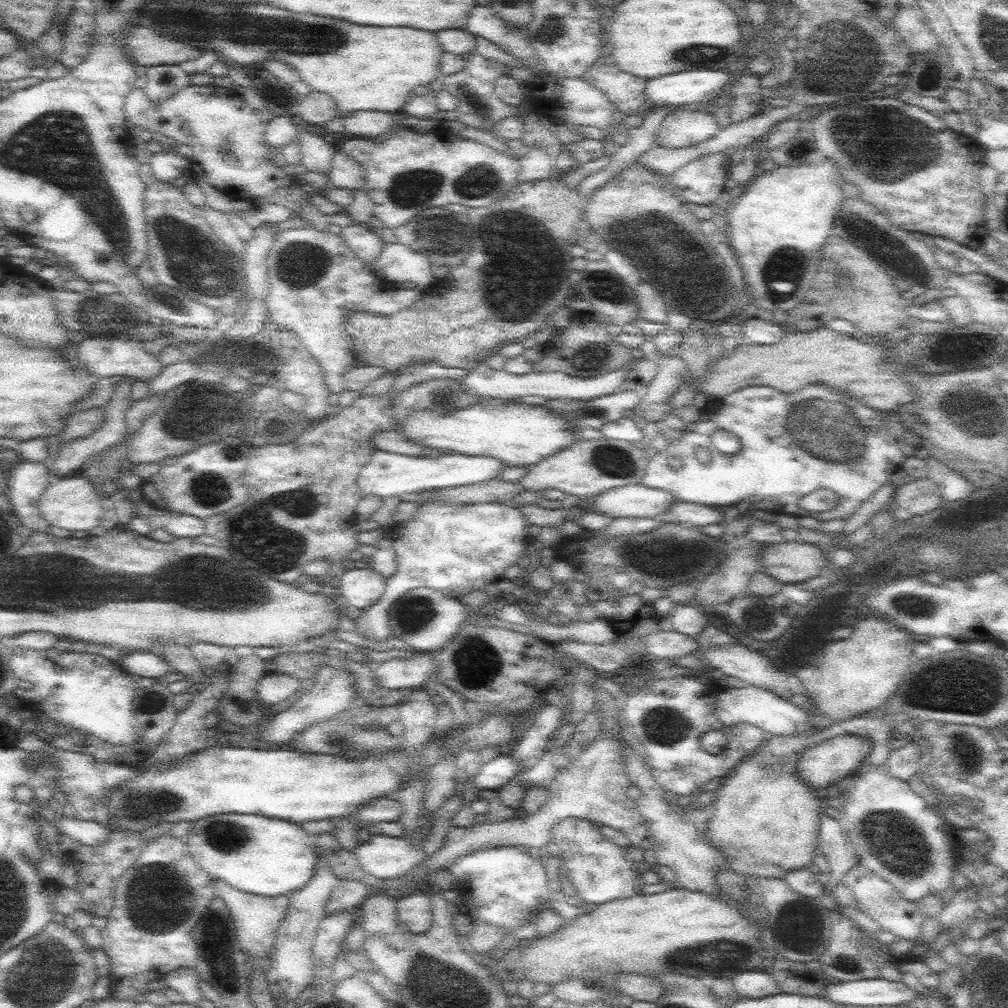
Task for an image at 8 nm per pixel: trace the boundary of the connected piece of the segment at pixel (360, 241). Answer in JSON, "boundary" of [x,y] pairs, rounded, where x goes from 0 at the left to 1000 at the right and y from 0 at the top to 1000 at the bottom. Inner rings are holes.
{"boundary":[[[349,222],[349,224],[343,224],[338,230],[338,236],[342,238],[342,241],[353,252],[353,254],[359,259],[363,259],[368,263],[368,260],[375,257],[381,240],[379,234],[365,228],[363,224],[359,222]]]}

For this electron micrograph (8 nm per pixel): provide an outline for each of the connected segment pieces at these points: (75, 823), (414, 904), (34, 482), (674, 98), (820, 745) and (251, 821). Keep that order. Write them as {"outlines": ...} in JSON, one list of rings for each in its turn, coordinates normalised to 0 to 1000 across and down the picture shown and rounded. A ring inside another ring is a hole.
{"outlines":[[[[60,810],[57,813],[60,826],[77,833],[81,838],[97,839],[110,824],[93,813],[81,813],[75,810],[72,812]]],[[[408,886],[394,895],[396,915],[406,926],[420,927],[430,915],[430,894],[425,886]]],[[[23,456],[11,467],[6,491],[21,520],[34,529],[50,531],[51,521],[39,505],[40,494],[49,481],[49,469],[43,459]]],[[[692,68],[643,78],[641,88],[639,88],[639,91],[641,91],[639,95],[645,99],[646,107],[644,111],[649,111],[653,107],[690,106],[692,101],[708,100],[708,96],[710,96],[710,99],[713,99],[716,95],[717,99],[719,99],[721,93],[716,90],[716,86],[723,83],[724,77],[722,75],[724,73],[728,73],[728,71],[722,71],[722,69]]],[[[839,726],[829,727],[822,733],[812,733],[802,745],[799,745],[792,754],[790,768],[804,778],[806,783],[819,782],[825,778],[836,779],[841,771],[853,761],[853,758],[863,750],[867,738],[861,729],[847,729]]],[[[252,808],[204,810],[193,815],[185,833],[188,847],[211,871],[222,873],[236,883],[268,890],[288,889],[312,868],[315,856],[314,837],[304,821],[296,817]]]]}

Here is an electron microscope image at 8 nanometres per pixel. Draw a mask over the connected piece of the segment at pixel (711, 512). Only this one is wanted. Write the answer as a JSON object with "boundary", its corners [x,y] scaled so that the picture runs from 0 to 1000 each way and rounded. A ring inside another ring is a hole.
{"boundary":[[[670,498],[665,502],[665,507],[662,510],[666,510],[668,513],[673,515],[673,519],[684,520],[687,523],[698,523],[702,521],[710,521],[715,518],[718,510],[716,508],[712,508],[710,504],[706,504],[706,502],[698,502],[698,500],[689,500],[687,498]]]}

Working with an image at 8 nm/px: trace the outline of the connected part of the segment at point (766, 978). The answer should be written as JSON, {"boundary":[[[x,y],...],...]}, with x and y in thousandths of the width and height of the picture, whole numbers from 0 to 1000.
{"boundary":[[[754,961],[732,966],[727,971],[727,976],[733,992],[750,992],[774,985],[774,980],[768,968]]]}

